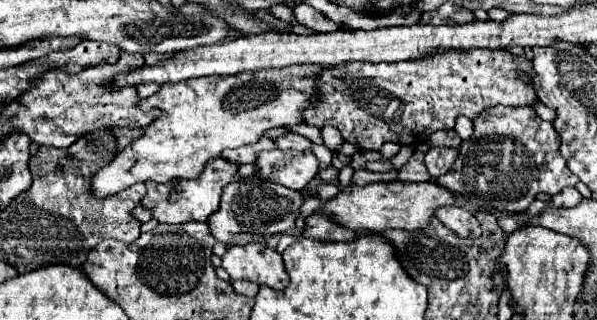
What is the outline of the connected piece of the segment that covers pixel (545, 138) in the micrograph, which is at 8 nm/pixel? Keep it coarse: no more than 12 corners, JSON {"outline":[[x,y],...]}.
{"outline":[[528,106],[476,118],[434,182],[470,212],[522,212],[578,184]]}

